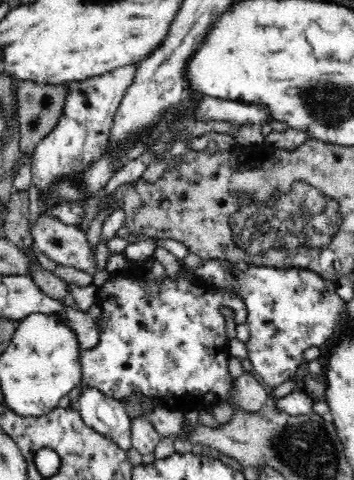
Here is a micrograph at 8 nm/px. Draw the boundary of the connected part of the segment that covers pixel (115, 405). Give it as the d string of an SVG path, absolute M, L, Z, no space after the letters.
M84 388L76 406L82 420L98 434L116 442L120 450L132 448L132 426L126 402L118 402L94 388Z

